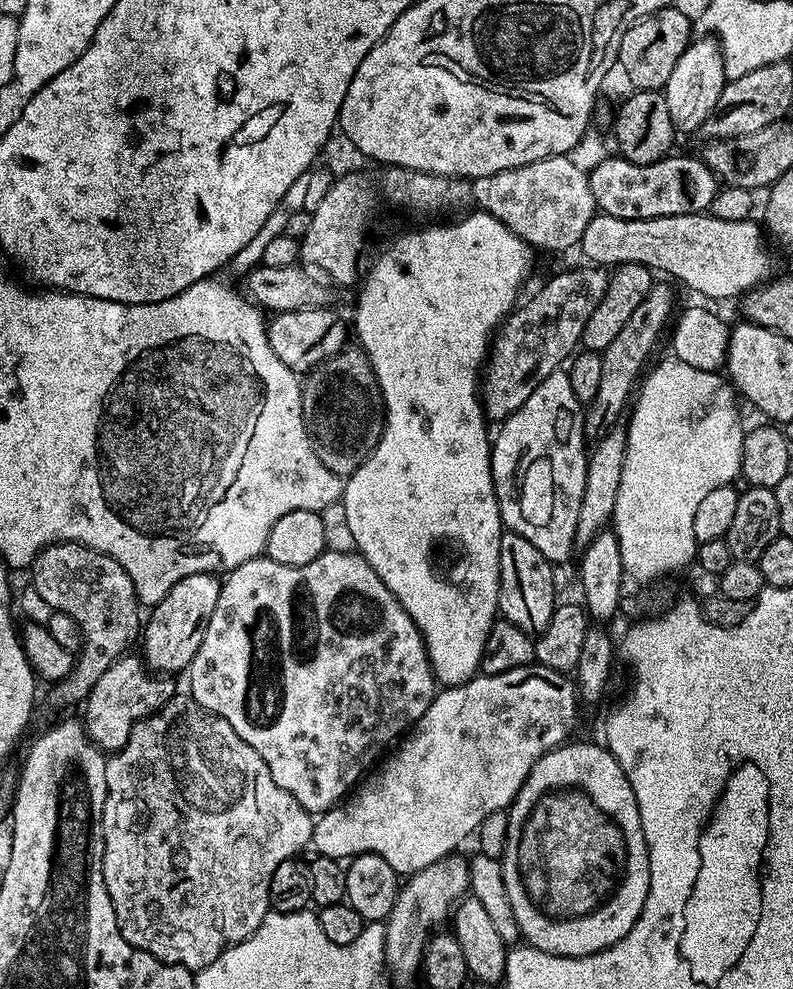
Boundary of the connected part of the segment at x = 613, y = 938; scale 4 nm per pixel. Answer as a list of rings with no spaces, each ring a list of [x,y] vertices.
[[[565,742],[558,748],[546,753],[530,770],[526,782],[518,790],[515,800],[508,805],[508,833],[504,843],[504,852],[500,855],[500,877],[504,879],[504,893],[510,902],[510,910],[514,910],[516,925],[520,927],[520,935],[531,947],[539,952],[555,956],[589,956],[601,952],[623,938],[640,917],[642,906],[646,902],[646,894],[650,886],[650,866],[648,865],[648,847],[642,830],[642,822],[638,814],[638,802],[634,798],[634,790],[626,778],[626,774],[607,747],[596,744],[572,744]]]

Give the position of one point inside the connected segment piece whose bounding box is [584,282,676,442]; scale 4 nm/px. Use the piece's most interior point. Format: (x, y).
(622, 361)

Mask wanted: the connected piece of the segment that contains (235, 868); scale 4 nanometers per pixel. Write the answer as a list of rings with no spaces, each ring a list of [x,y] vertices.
[[[177,694],[173,696],[172,700],[163,704],[153,716],[137,722],[134,726],[134,730],[130,734],[130,738],[126,742],[126,746],[122,746],[117,752],[111,753],[111,755],[107,757],[107,761],[106,798],[104,799],[104,807],[100,810],[100,825],[104,831],[102,837],[104,881],[106,882],[106,890],[110,894],[110,902],[114,906],[116,925],[120,927],[122,938],[126,938],[126,942],[133,944],[135,948],[149,952],[150,955],[155,956],[157,960],[163,960],[165,964],[180,964],[183,968],[193,970],[210,966],[210,962],[214,962],[214,958],[221,956],[229,946],[242,942],[243,940],[248,940],[250,934],[254,934],[254,930],[258,930],[258,926],[262,926],[262,922],[267,918],[270,911],[270,882],[274,878],[274,870],[278,870],[278,866],[282,866],[282,862],[293,859],[293,857],[297,855],[296,851],[298,851],[303,844],[307,845],[309,841],[311,841],[313,821],[310,819],[310,813],[308,813],[289,792],[282,790],[282,786],[278,786],[278,782],[274,782],[274,778],[270,778],[270,770],[266,766],[266,762],[262,762],[258,750],[254,750],[254,746],[242,742],[242,738],[238,738],[238,734],[234,730],[234,726],[230,726],[230,722],[226,722],[221,716],[216,716],[212,712],[208,712],[198,701],[192,699],[191,695],[188,694]]]

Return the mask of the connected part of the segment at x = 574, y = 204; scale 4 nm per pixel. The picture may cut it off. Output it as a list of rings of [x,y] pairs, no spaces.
[[[567,155],[547,156],[538,162],[502,170],[487,177],[483,185],[483,207],[533,249],[549,248],[552,252],[560,252],[575,244],[577,247],[598,209],[590,190],[588,172],[568,159],[572,158]]]

